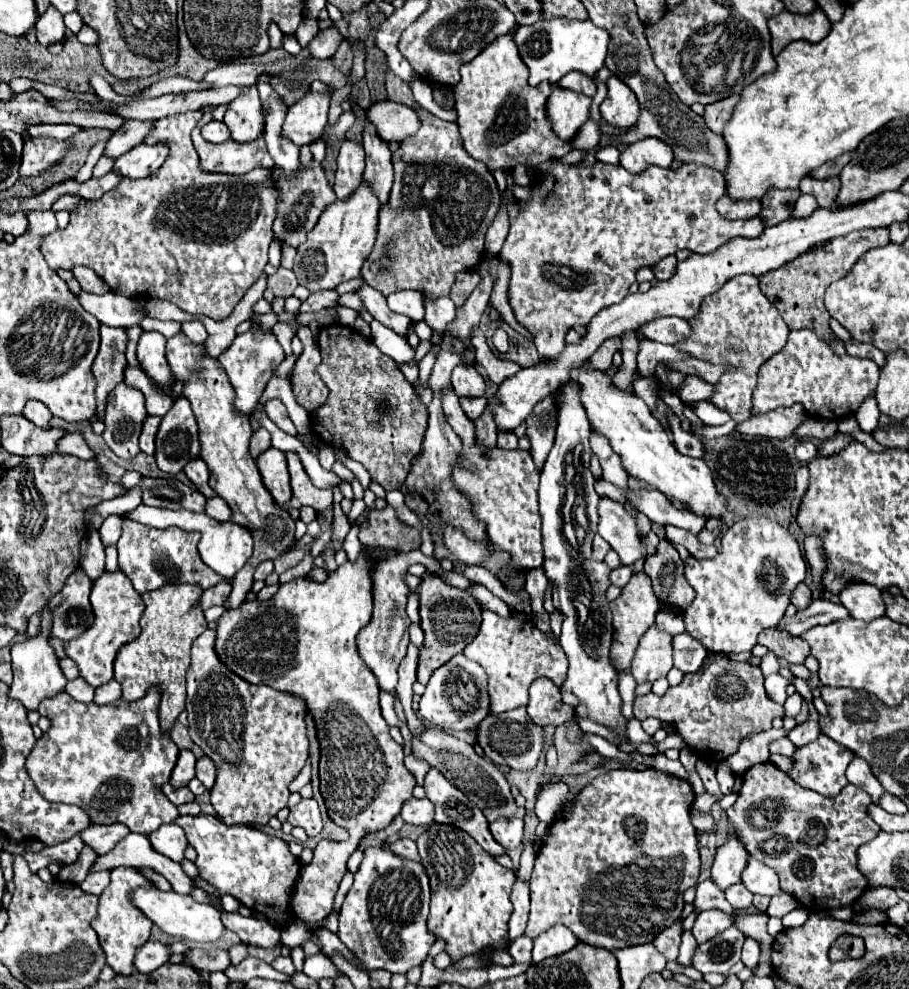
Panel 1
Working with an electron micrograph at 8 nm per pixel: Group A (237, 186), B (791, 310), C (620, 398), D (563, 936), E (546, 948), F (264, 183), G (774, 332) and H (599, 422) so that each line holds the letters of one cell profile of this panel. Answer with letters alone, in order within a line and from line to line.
A F
B
C H
D E
G

